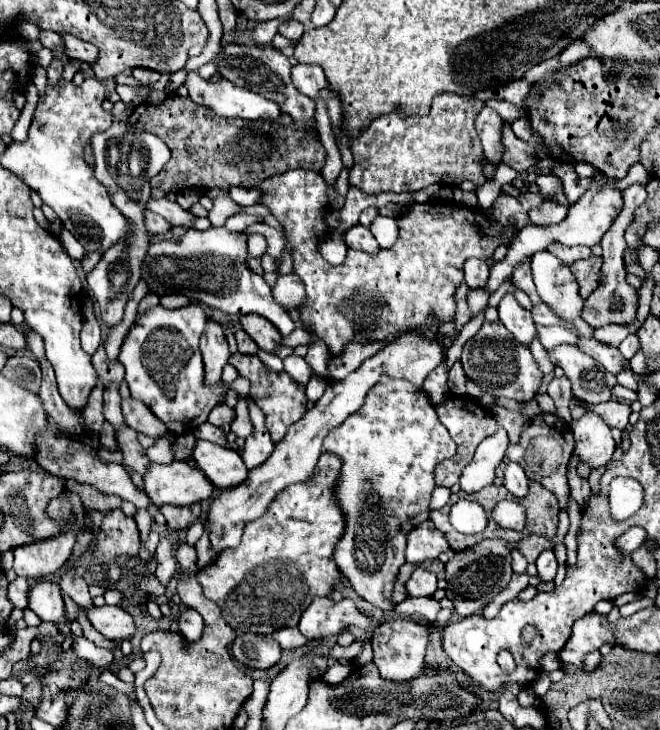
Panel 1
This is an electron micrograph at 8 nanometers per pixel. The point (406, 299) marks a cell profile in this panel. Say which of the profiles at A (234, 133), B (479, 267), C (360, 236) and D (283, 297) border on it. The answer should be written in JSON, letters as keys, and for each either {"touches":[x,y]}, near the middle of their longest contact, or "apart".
{"A":{"touches":[288,171]},"B":{"touches":[467,260]},"C":{"touches":[364,251]},"D":{"touches":[303,285]}}

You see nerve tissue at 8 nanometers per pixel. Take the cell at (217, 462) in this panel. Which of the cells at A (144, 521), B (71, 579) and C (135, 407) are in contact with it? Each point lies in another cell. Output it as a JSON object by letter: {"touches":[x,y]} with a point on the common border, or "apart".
{"A":"apart","B":"apart","C":"apart"}

